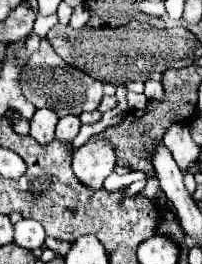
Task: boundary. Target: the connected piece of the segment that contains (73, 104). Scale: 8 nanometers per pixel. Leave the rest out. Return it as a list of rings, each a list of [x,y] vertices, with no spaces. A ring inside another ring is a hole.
[[[42,39],[38,51],[30,57],[26,67],[20,73],[20,87],[22,95],[34,105],[34,107],[50,107],[60,117],[64,115],[80,115],[82,111],[94,111],[102,101],[102,83],[92,79],[90,75],[70,67],[68,63],[62,63],[62,59],[54,53],[48,39]]]

